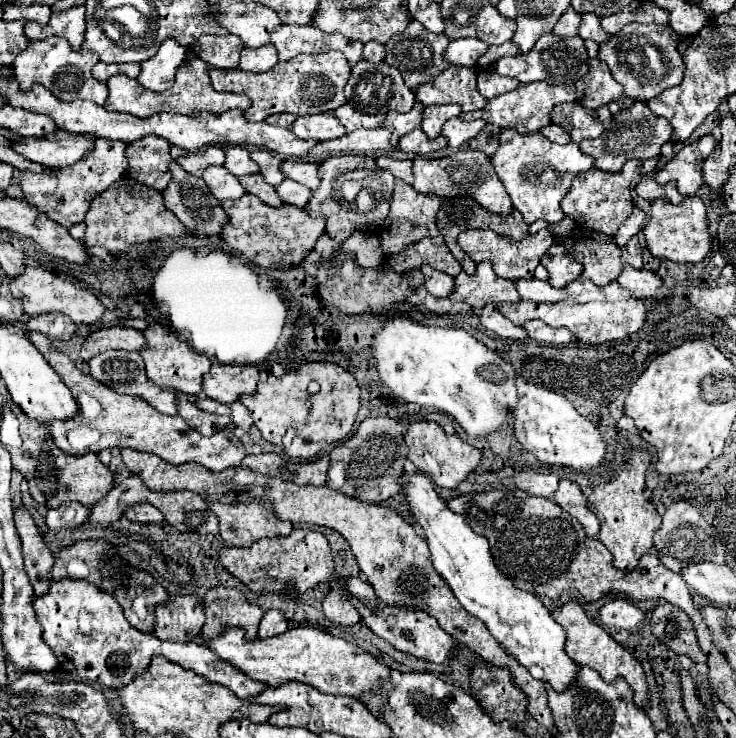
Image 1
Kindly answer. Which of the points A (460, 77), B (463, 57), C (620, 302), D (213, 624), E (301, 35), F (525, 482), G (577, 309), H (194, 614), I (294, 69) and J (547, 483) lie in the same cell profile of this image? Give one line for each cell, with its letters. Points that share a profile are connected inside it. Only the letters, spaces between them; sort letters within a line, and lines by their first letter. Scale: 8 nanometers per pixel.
A
B
C G
D
E
F J
H
I

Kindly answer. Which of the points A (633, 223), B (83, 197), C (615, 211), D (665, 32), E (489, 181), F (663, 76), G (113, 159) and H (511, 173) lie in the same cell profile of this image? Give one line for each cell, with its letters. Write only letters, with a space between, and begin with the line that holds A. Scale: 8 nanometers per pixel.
A
B G
C
D F
E
H

